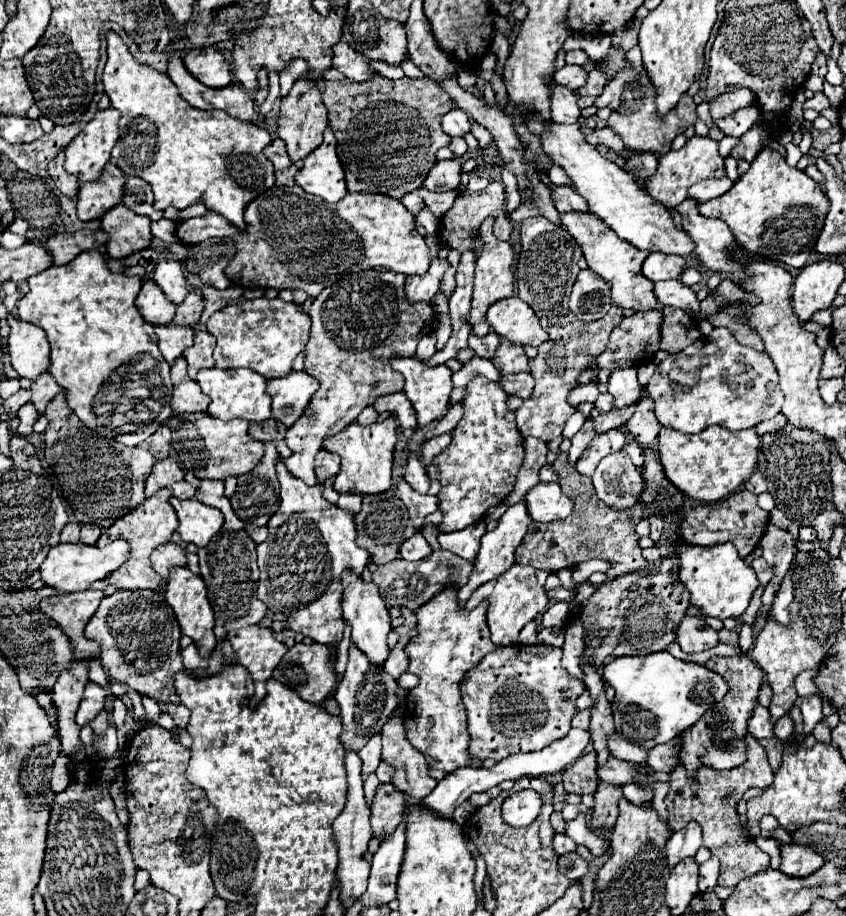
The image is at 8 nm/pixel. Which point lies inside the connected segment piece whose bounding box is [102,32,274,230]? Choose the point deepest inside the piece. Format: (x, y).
(187, 156)

